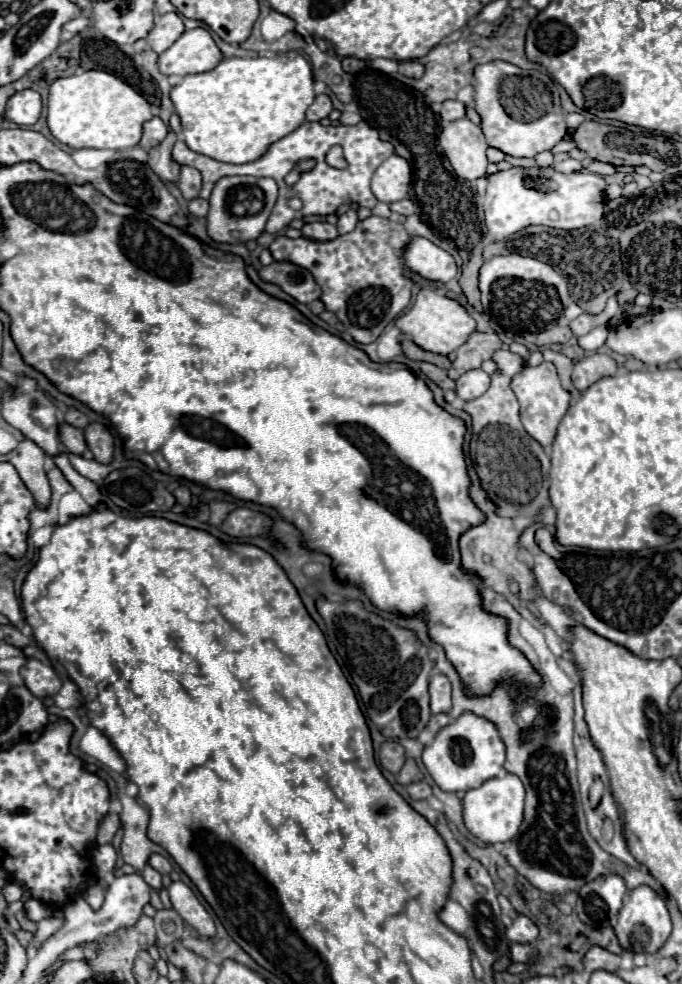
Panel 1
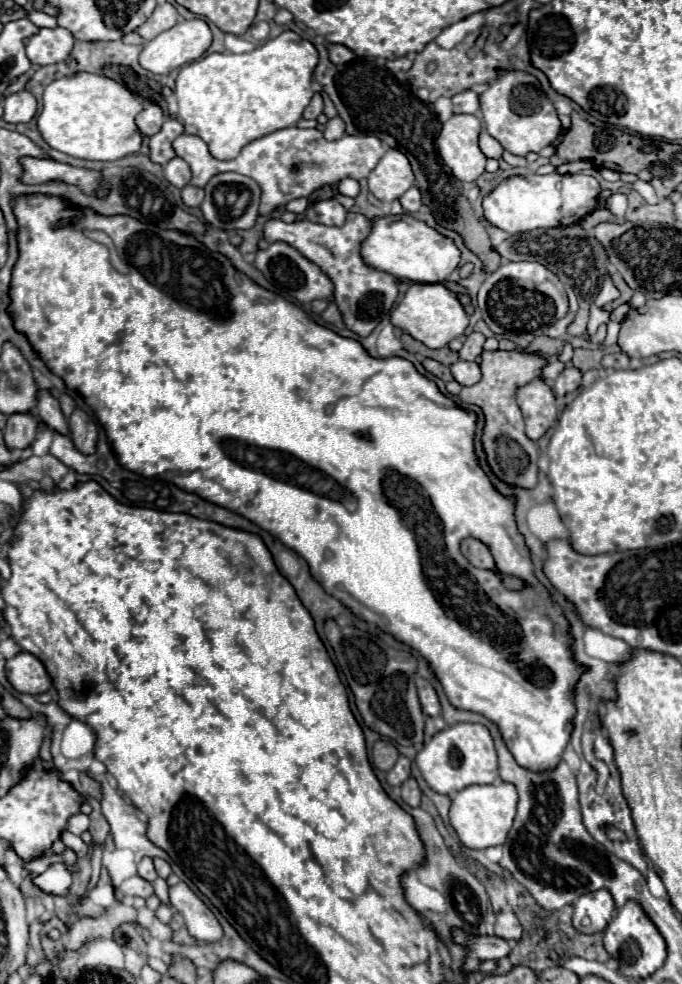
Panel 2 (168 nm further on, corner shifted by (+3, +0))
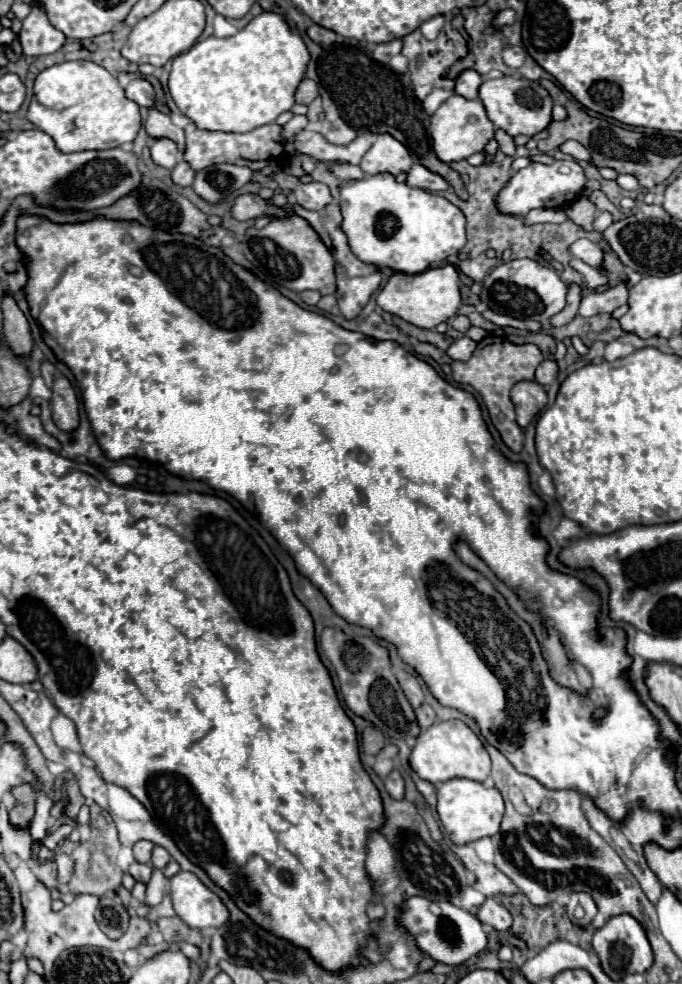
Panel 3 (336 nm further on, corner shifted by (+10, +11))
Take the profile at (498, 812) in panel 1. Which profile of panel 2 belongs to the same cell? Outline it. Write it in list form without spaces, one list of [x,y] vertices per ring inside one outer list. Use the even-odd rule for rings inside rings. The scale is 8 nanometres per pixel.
[[[495,782],[489,786],[467,786],[455,794],[451,800],[449,822],[455,828],[459,840],[473,850],[485,850],[489,846],[499,846],[507,840],[509,828],[515,818],[517,806],[517,792],[513,784]]]

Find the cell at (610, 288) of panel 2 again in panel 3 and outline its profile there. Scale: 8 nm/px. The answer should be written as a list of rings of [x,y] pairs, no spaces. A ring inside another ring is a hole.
[[[578,239],[572,247],[570,247],[570,253],[574,255],[574,257],[578,257],[578,259],[582,259],[584,263],[588,263],[590,267],[594,267],[596,271],[600,271],[600,275],[604,275],[604,277],[608,277],[608,271],[604,269],[604,265],[602,265],[602,249],[596,245],[596,243],[592,243],[592,241],[588,241],[588,239]]]

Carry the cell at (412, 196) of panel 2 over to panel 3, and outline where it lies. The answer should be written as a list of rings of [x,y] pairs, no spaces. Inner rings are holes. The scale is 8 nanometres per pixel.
[[[414,165],[414,167],[408,171],[406,183],[408,183],[410,187],[424,189],[424,191],[444,191],[444,189],[448,189],[448,183],[446,183],[440,175],[430,173],[430,171],[428,171],[426,167],[422,167],[422,165]]]

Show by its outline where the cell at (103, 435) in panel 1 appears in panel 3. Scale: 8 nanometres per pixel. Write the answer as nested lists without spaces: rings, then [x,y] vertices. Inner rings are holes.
[[[60,377],[52,385],[52,419],[56,421],[56,427],[72,433],[80,425],[78,415],[78,399],[68,379]]]

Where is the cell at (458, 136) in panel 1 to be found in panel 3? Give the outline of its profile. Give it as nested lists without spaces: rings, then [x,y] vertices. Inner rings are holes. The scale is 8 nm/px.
[[[452,95],[430,117],[430,135],[434,141],[434,153],[438,155],[438,159],[444,163],[452,163],[452,161],[468,159],[474,153],[480,153],[486,147],[486,143],[494,137],[494,125],[492,121],[488,121],[486,109],[478,99],[468,101],[460,95]]]

